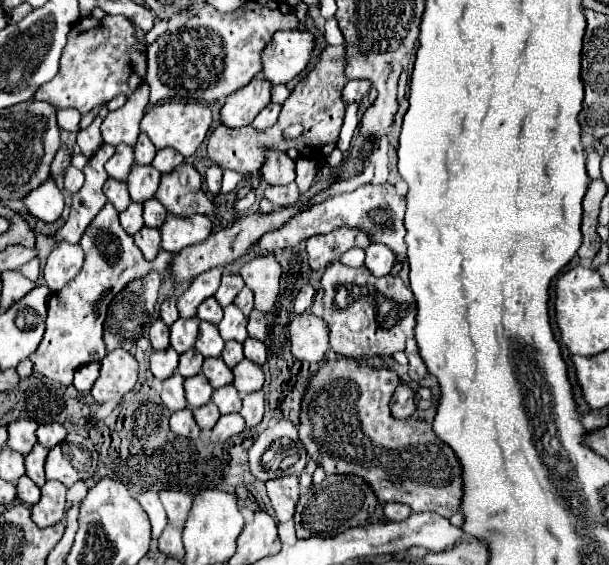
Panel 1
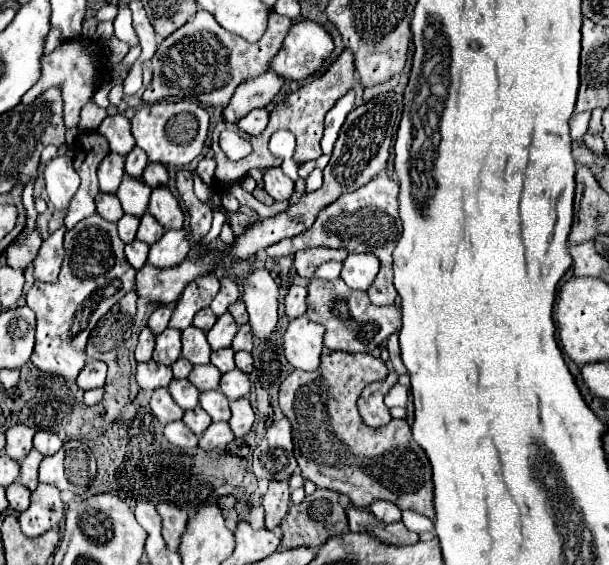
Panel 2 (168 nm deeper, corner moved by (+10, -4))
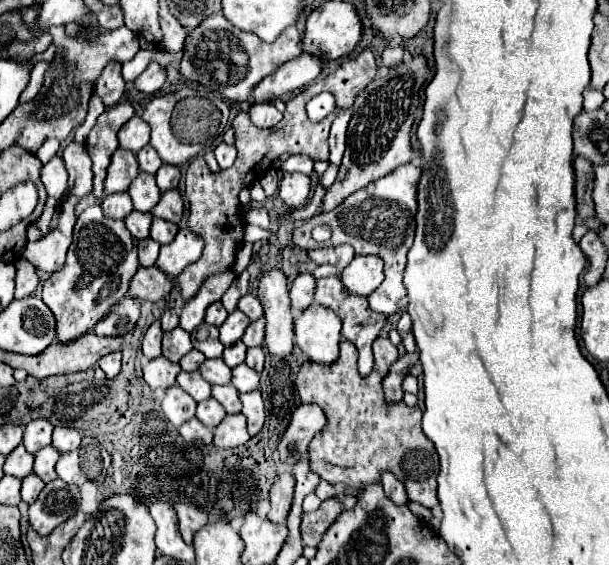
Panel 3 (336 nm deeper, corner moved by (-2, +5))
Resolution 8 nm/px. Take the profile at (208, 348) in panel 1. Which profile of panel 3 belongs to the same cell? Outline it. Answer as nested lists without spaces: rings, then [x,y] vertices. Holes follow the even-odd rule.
[[[200,323],[192,331],[192,345],[194,349],[202,351],[206,357],[222,357],[224,351],[224,345],[218,339],[218,329],[208,323]]]

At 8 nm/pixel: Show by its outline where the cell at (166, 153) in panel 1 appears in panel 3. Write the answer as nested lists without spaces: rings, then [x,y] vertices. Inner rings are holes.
[[[162,163],[162,169],[156,173],[156,183],[160,187],[160,191],[168,191],[168,189],[176,189],[180,181],[180,169],[176,165],[168,165]]]

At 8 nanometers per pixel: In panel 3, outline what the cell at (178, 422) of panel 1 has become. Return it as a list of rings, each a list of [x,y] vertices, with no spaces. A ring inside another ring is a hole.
[[[192,417],[190,421],[186,421],[182,427],[180,427],[180,435],[184,437],[184,441],[200,441],[204,445],[210,445],[212,443],[212,429],[208,429],[206,425],[202,425],[196,417]]]

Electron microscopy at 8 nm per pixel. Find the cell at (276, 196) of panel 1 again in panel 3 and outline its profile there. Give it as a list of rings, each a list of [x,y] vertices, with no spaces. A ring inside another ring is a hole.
[[[270,169],[270,171],[260,179],[260,185],[262,185],[262,189],[266,191],[266,195],[272,197],[272,195],[278,191],[278,173],[276,173],[276,169]]]

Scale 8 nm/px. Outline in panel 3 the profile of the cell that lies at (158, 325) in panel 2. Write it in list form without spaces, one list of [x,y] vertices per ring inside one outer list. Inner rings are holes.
[[[166,309],[160,321],[162,321],[162,329],[164,331],[172,331],[178,325],[178,313],[174,309]]]

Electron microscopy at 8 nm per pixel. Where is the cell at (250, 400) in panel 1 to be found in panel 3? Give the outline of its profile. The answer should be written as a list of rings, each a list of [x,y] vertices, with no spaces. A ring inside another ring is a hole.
[[[250,391],[250,393],[244,393],[240,395],[242,399],[242,415],[248,419],[248,433],[250,435],[256,435],[262,425],[264,425],[264,419],[266,419],[266,413],[264,413],[264,401],[262,401],[262,395],[260,391]]]

